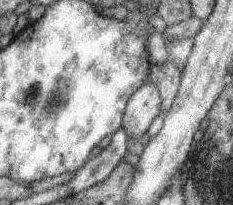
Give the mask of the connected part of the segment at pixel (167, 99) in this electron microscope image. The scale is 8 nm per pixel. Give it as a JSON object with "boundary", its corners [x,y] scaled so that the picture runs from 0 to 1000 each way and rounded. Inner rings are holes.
{"boundary":[[[721,288],[695,322],[644,317],[627,405],[652,410],[687,468],[687,546],[721,541],[755,473],[773,361],[764,322]]]}

